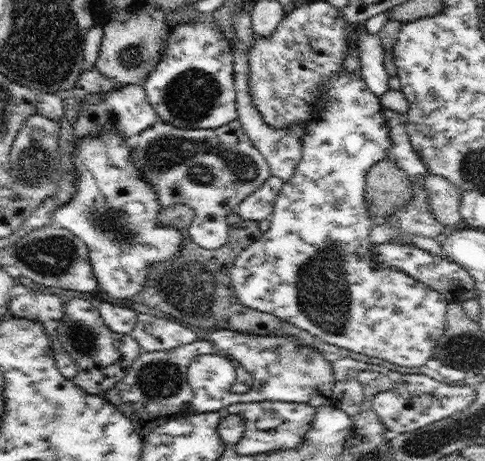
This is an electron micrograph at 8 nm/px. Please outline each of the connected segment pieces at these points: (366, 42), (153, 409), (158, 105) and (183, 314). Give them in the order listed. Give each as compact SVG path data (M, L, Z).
M362 29L356 34L361 62L361 76L368 88L379 98L390 89L390 74L384 67L384 50L377 34Z
M197 338L190 344L181 344L172 350L142 352L126 376L114 384L114 388L105 392L104 398L132 421L135 431L144 440L154 428L160 427L161 424L177 416L190 414L187 410L195 392L187 381L187 371L195 356L205 354L222 354L232 362L237 375L234 384L236 394L244 394L250 390L252 376L233 356L220 351L209 340Z
M212 13L172 28L158 64L143 84L159 118L175 127L193 130L218 128L236 120L232 49Z
M173 204L172 206L161 207L159 214L159 223L166 226L174 226L182 232L182 247L180 252L170 261L164 261L152 265L148 269L147 281L145 287L136 297L132 297L138 304L146 304L148 308L162 310L167 319L183 323L189 329L191 326L198 326L208 332L209 330L222 328L240 332L249 335L278 335L294 337L295 341L303 345L311 345L315 340L309 332L279 319L270 313L258 312L249 307L244 307L242 302L236 297L234 285L231 277L228 278L228 268L234 264L236 256L245 250L244 232L246 232L246 248L253 245L262 232L258 226L259 221L244 220L236 212L232 212L228 217L230 240L222 246L222 250L204 249L188 237L188 228L194 218L194 209L187 204Z

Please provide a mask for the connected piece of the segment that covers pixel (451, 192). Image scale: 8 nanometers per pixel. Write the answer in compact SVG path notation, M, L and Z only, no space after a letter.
M428 175L425 180L431 210L435 212L437 219L447 230L457 229L462 222L459 211L461 192L445 176Z

